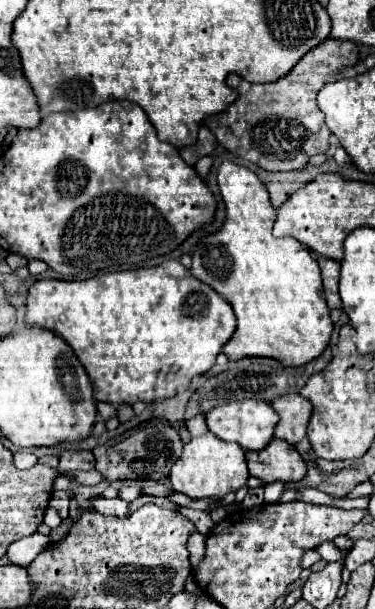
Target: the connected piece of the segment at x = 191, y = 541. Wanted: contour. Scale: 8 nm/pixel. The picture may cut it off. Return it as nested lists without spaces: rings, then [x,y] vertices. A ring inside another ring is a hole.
[[[199,532],[193,533],[187,541],[187,549],[190,553],[191,567],[194,568],[202,561],[205,555],[206,536]]]

